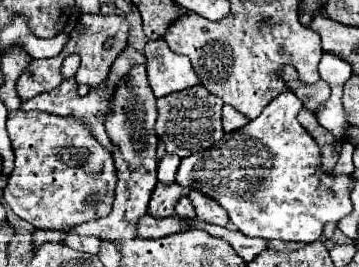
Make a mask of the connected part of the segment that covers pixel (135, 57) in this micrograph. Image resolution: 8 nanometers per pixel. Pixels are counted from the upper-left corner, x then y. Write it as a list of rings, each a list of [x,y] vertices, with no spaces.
[[[127,48],[127,52],[123,52],[121,56],[117,56],[117,60],[113,62],[111,70],[109,70],[109,76],[105,78],[105,82],[101,82],[97,88],[91,88],[91,92],[87,96],[79,96],[77,94],[77,82],[75,78],[67,78],[63,80],[55,90],[51,92],[45,92],[45,94],[39,94],[31,100],[23,100],[21,102],[21,110],[29,112],[29,110],[41,110],[41,112],[47,112],[47,114],[55,114],[55,116],[73,116],[73,118],[79,118],[83,120],[85,124],[91,126],[91,132],[93,136],[99,140],[99,144],[107,150],[107,152],[113,152],[113,144],[107,136],[107,130],[105,130],[105,116],[111,112],[111,102],[113,100],[113,92],[119,84],[119,80],[129,72],[131,64],[145,64],[145,56],[133,48]]]

